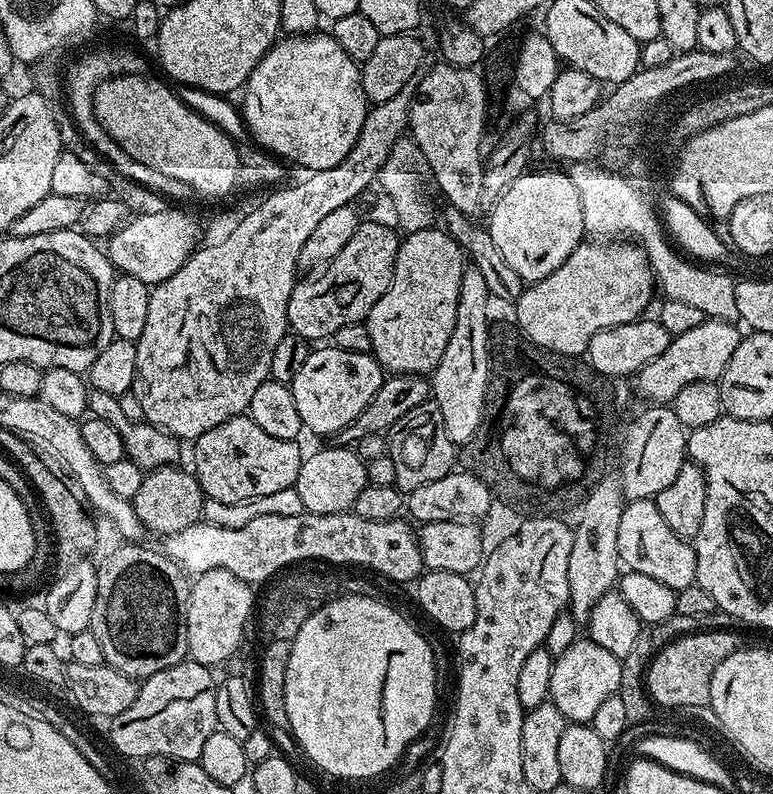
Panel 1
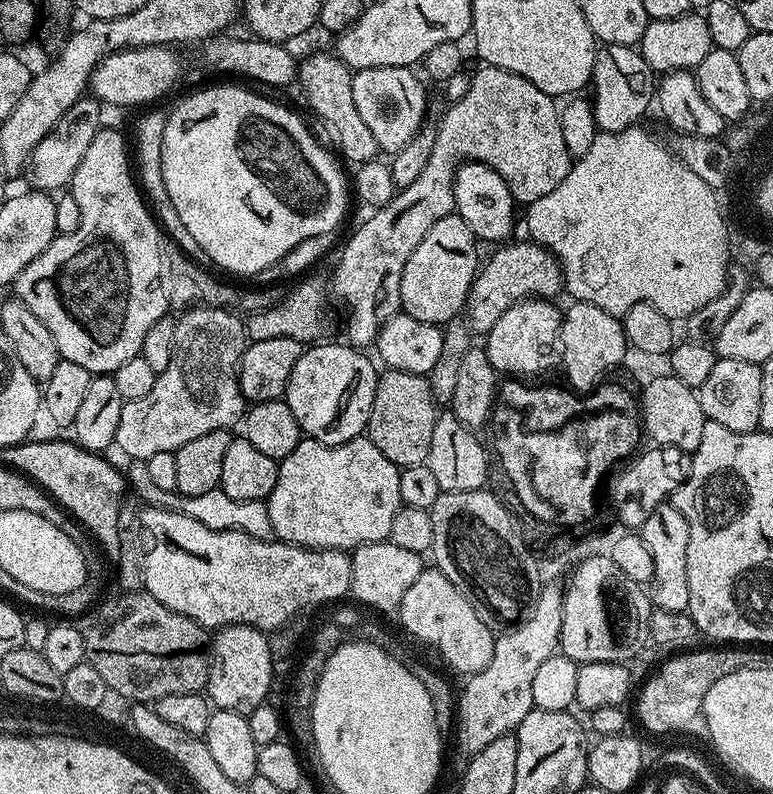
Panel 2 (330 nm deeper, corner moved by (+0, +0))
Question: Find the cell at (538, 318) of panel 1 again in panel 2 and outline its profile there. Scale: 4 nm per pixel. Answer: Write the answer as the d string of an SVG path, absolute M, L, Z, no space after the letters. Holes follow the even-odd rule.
M548 298L523 300L521 304L516 304L510 310L506 310L506 314L498 318L498 322L494 322L494 326L486 334L486 340L488 340L486 351L490 358L490 366L494 366L497 373L511 374L516 378L532 378L535 372L544 372L552 363L554 365L557 363L562 312L559 307L556 309L552 304L555 303Z

